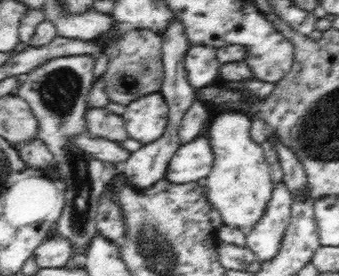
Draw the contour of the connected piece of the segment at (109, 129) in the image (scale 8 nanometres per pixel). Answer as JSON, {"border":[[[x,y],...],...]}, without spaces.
{"border":[[[88,107],[85,116],[89,135],[117,143],[127,140],[128,134],[121,115],[111,113],[105,107]]]}

